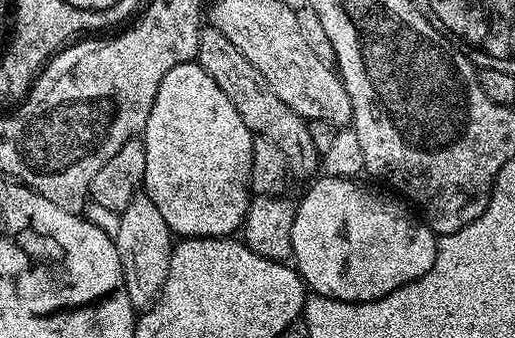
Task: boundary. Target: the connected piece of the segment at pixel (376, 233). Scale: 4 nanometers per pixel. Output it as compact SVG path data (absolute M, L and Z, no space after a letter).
M325 175L314 178L308 187L309 192L297 203L295 225L291 229L291 259L297 274L312 294L348 303L375 301L411 281L421 279L423 273L435 265L438 236L412 210L404 211L399 204L380 199L375 192L360 187L353 179Z

